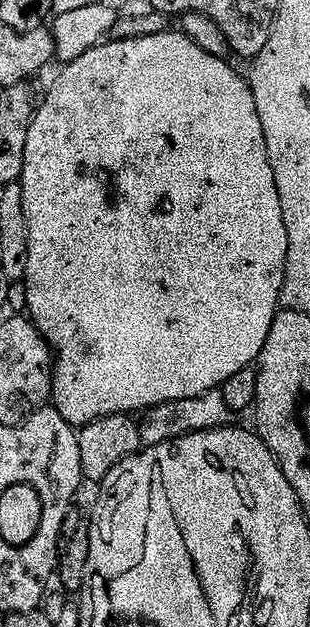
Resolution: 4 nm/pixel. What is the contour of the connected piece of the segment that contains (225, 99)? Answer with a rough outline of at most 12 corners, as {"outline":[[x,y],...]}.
{"outline":[[63,67],[22,289],[73,428],[249,369],[289,252],[245,75]]}

